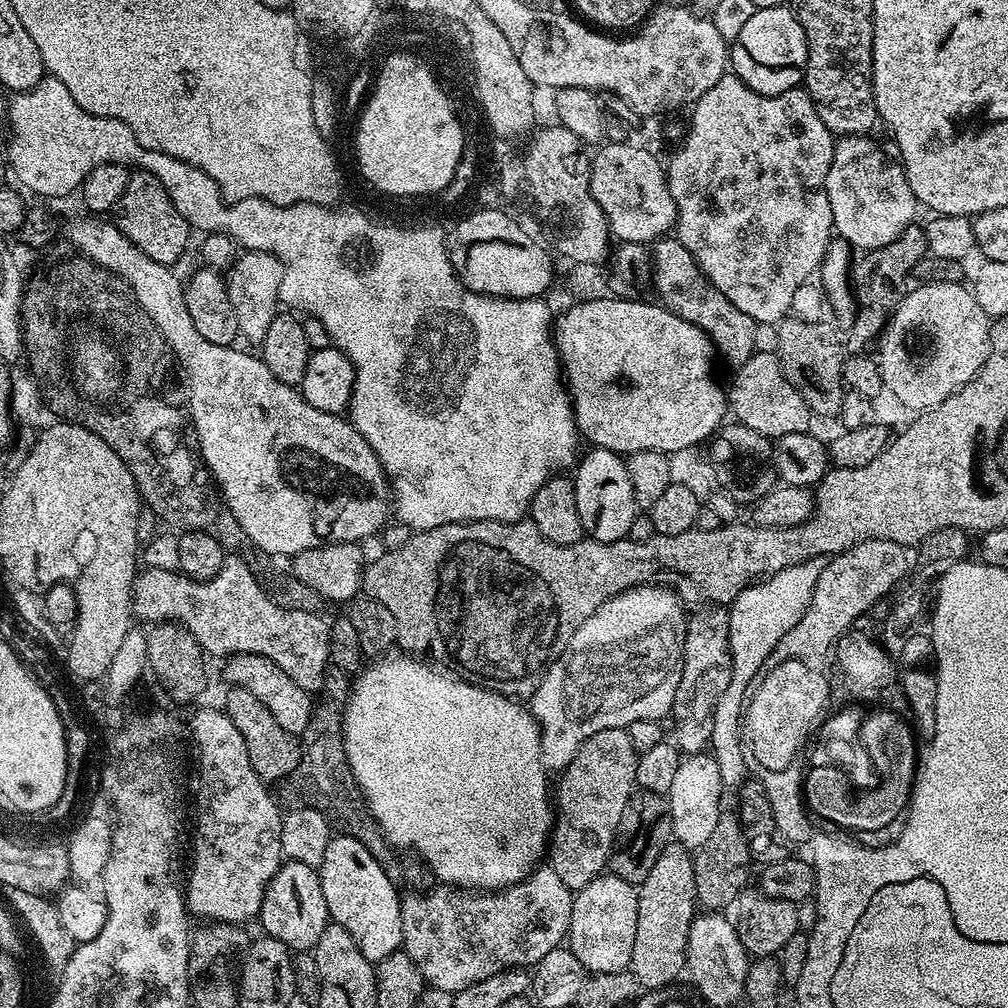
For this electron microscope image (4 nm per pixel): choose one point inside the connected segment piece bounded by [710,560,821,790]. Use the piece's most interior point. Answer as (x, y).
(764, 613)

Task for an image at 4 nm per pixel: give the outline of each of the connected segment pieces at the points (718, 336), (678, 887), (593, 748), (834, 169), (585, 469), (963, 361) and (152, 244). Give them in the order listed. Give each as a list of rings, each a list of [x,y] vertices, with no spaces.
[[[675,235],[661,236],[651,245],[650,255],[652,286],[659,303],[678,314],[678,318],[702,329],[711,338],[719,359],[721,356],[731,366],[746,362],[746,358],[750,358],[758,348],[756,320],[750,318],[750,314],[742,314],[742,310],[738,310],[738,306],[734,306],[734,302],[730,302],[730,298],[722,294],[722,290],[718,290],[708,281],[698,262],[694,262],[690,250],[686,250],[686,246],[682,246]]]
[[[668,842],[660,849],[658,862],[638,885],[638,924],[634,926],[634,950],[628,968],[641,989],[666,988],[675,985],[686,968],[686,942],[690,922],[698,912],[694,890],[693,853],[677,842]]]
[[[611,728],[598,730],[598,734],[590,734],[590,738],[586,738],[586,742],[578,746],[567,768],[559,773],[560,789],[557,792],[555,789],[554,792],[554,819],[546,849],[546,860],[554,874],[558,874],[558,878],[562,878],[562,883],[570,889],[585,888],[608,868],[608,859],[616,846],[626,802],[636,788],[638,747],[636,748],[630,733],[628,728]]]
[[[871,135],[842,136],[835,141],[830,162],[830,174],[826,174],[826,198],[830,198],[830,214],[835,235],[856,250],[871,250],[881,248],[902,230],[909,228],[917,219],[918,205],[914,194],[910,190],[910,182],[904,173],[904,165],[892,160],[872,141]]]
[[[593,447],[588,451],[592,452],[586,453],[585,456],[583,453],[582,459],[574,468],[578,518],[582,518],[584,531],[591,539],[598,542],[623,540],[638,515],[625,457],[605,448]]]
[[[963,283],[920,284],[897,306],[878,337],[880,349],[874,352],[885,389],[900,404],[915,410],[937,408],[964,384],[969,384],[984,368],[990,350],[990,318],[978,306],[976,297]]]
[[[136,170],[129,175],[126,190],[114,209],[114,223],[142,254],[146,254],[146,258],[154,258],[154,262],[175,265],[175,260],[188,248],[190,229],[187,222],[174,208],[170,194],[166,194],[166,186],[149,172]]]

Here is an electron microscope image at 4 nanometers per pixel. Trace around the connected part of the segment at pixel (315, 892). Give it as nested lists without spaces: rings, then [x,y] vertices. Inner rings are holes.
[[[285,859],[274,878],[270,878],[266,894],[262,898],[258,924],[264,927],[263,935],[273,936],[293,953],[307,952],[315,949],[318,938],[322,938],[322,930],[326,930],[328,923],[326,897],[322,895],[319,871],[306,866],[306,862]]]

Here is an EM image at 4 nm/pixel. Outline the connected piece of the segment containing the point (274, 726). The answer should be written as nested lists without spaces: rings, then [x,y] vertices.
[[[229,687],[227,691],[222,710],[230,722],[238,726],[238,734],[242,734],[242,742],[246,742],[246,754],[250,754],[250,766],[254,766],[260,779],[265,782],[287,781],[300,761],[301,741],[282,730],[282,726],[274,722],[274,714],[270,714],[270,710],[266,710],[266,706],[250,694],[250,690]]]

